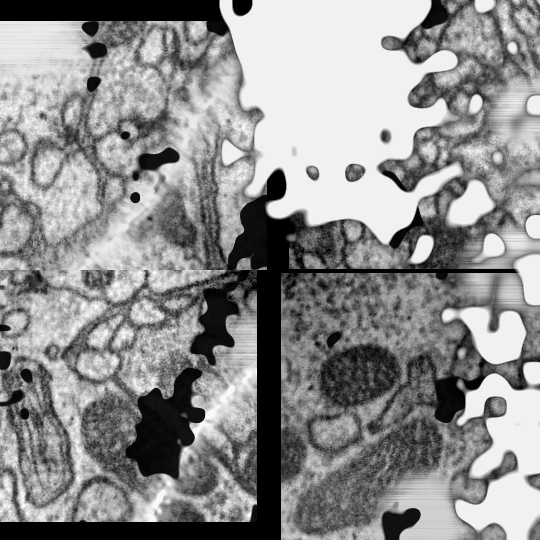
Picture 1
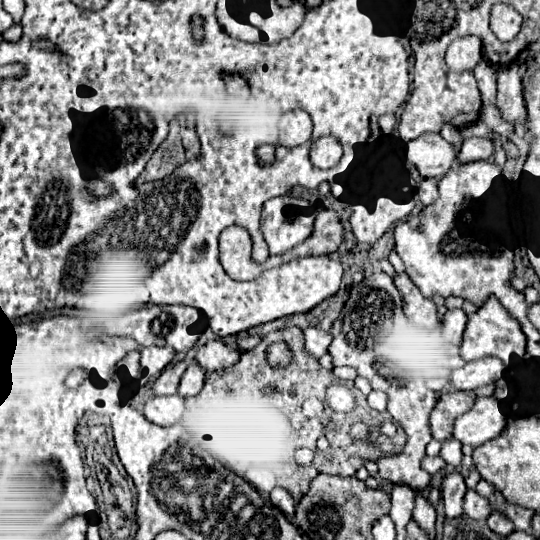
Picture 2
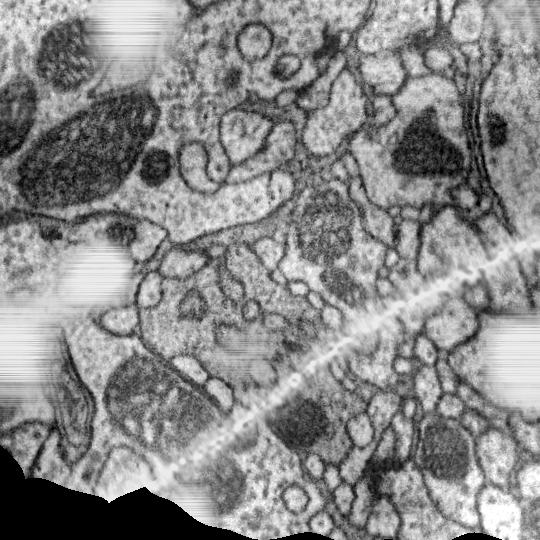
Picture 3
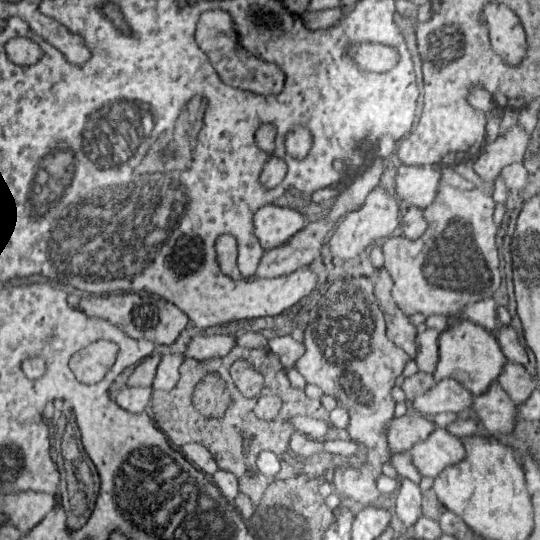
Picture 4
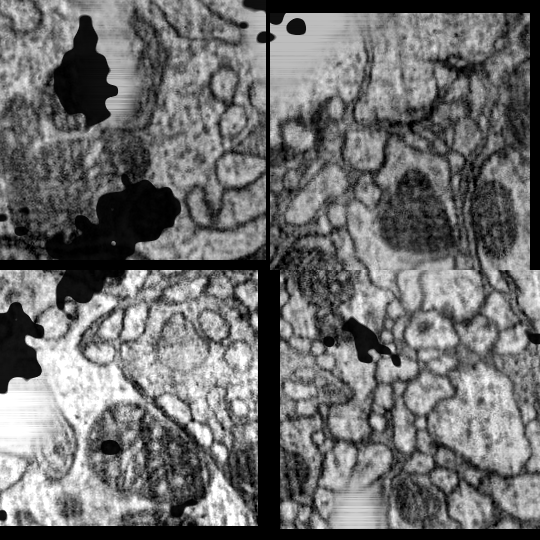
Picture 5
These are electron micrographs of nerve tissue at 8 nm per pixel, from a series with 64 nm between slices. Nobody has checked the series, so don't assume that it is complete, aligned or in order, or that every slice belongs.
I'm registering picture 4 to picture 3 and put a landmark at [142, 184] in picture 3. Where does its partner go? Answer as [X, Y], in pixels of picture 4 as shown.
[171, 269]

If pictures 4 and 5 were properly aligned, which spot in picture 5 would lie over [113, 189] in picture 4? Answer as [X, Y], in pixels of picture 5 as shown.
[74, 149]

